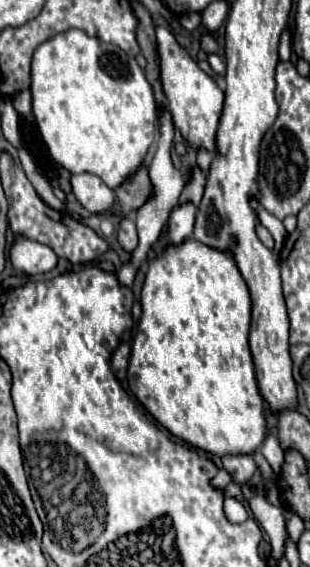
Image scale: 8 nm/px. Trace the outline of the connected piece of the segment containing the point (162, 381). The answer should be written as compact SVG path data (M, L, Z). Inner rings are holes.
M187 239L177 247L169 247L163 253L159 253L151 263L149 263L149 271L147 271L147 279L143 283L143 291L141 291L141 307L143 313L139 317L139 327L137 327L137 335L133 341L133 351L131 351L131 361L129 361L129 371L127 371L127 381L129 381L129 389L133 391L133 395L137 397L137 401L175 437L179 437L181 441L207 451L215 457L223 457L223 455L251 455L255 451L259 451L259 447L265 441L265 429L267 429L267 421L265 421L265 401L259 393L257 387L257 379L255 379L255 367L253 367L253 359L251 359L251 351L249 347L249 332L251 327L251 297L239 269L235 267L235 261L231 259L229 253L211 249L195 239Z

